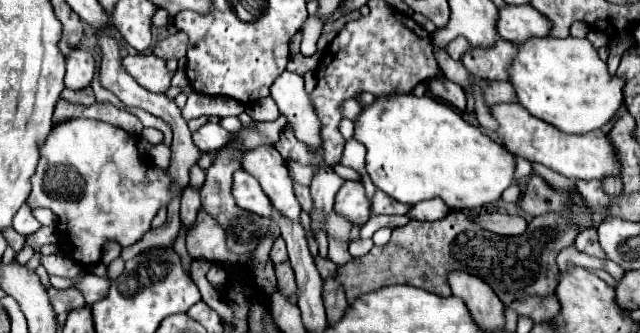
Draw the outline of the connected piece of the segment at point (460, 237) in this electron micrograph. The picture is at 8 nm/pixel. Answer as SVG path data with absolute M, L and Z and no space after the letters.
M454 211L440 221L410 221L410 225L394 229L392 239L384 247L372 247L364 257L352 259L338 271L336 279L344 287L348 303L394 283L448 297L450 287L446 275L456 269L484 279L502 303L512 303L520 295L548 297L554 293L560 277L556 257L564 247L574 245L578 231L578 225L564 221L558 213L544 213L530 221L526 233L502 237L478 227L462 211Z

